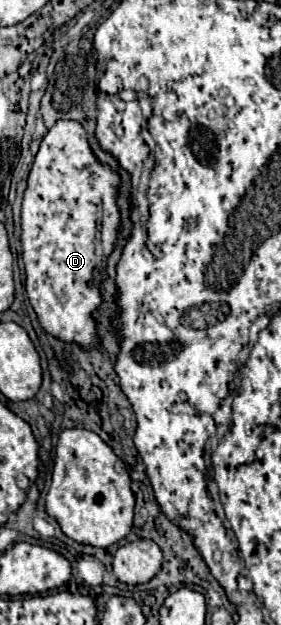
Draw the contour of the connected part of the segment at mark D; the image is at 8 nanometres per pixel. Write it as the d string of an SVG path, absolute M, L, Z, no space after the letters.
M59 120L41 142L22 200L21 246L27 276L25 290L29 302L47 332L61 336L61 340L89 344L89 348L97 340L91 312L101 304L99 282L105 278L105 260L113 250L115 234L119 228L117 184L119 178L107 166L101 166L95 160L81 124L73 120Z

